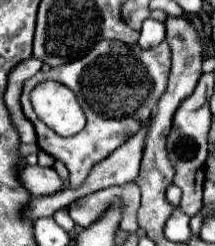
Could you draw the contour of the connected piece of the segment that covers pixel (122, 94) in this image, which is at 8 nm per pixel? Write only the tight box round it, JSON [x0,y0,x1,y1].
[20,41,170,189]

